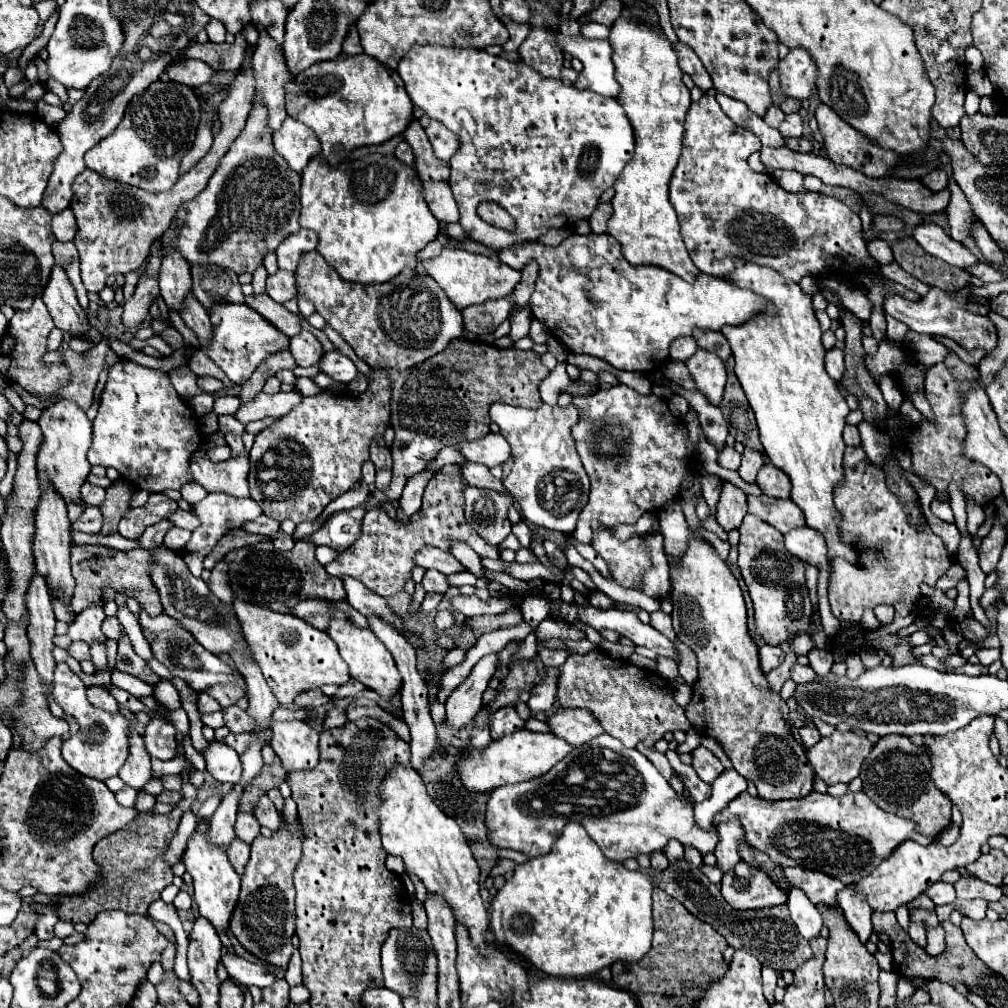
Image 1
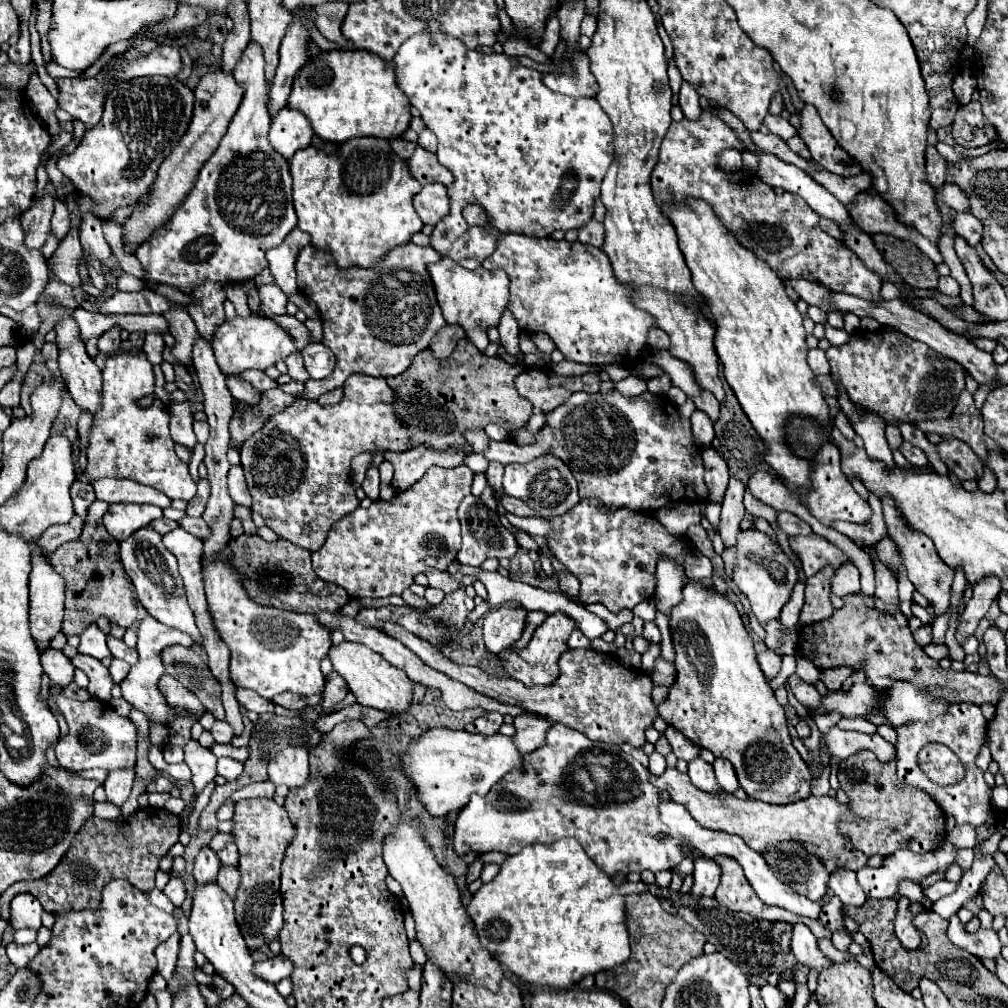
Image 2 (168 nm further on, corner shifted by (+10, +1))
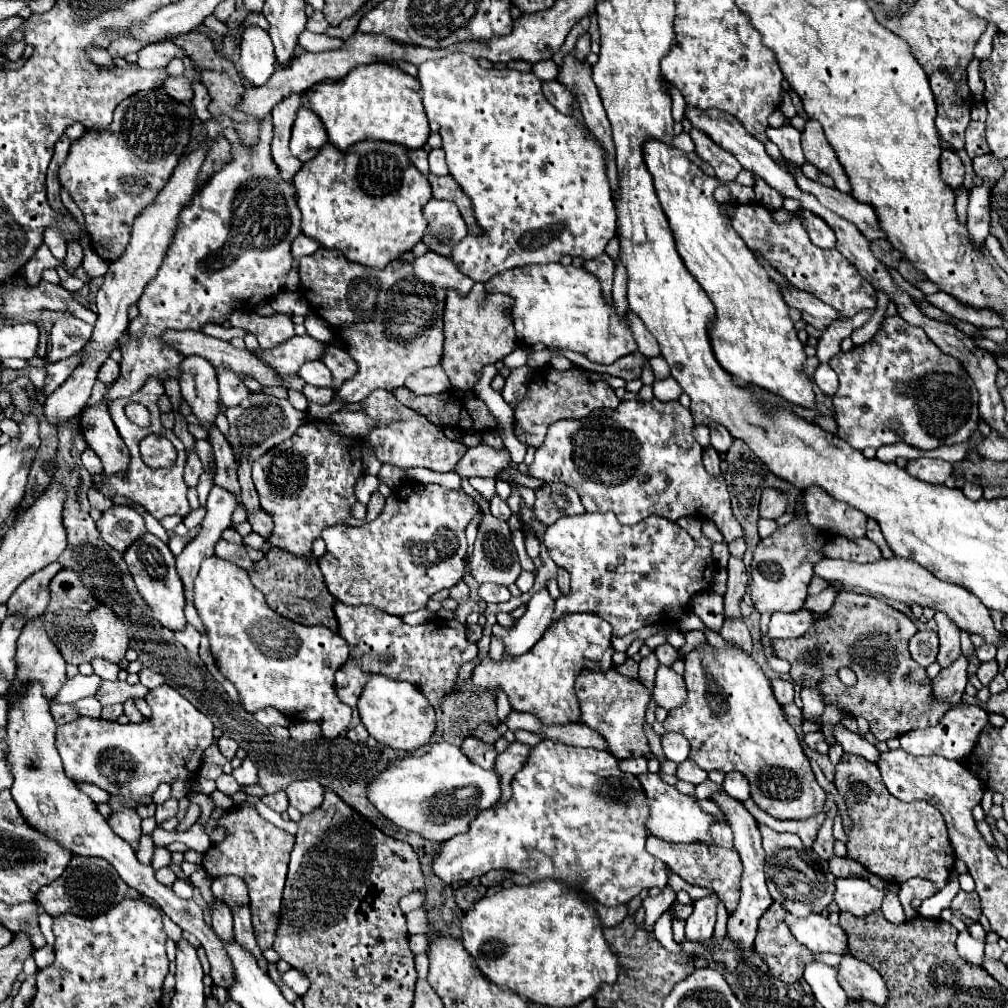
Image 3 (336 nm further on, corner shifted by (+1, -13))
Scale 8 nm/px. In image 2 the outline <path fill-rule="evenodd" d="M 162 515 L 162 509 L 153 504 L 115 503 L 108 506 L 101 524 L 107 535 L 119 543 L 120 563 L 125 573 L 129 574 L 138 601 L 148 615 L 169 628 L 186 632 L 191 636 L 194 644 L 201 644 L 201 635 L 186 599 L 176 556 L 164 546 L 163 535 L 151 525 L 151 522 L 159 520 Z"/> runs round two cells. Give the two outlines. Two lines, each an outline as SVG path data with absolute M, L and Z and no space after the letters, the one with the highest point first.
M115 503L108 506L101 524L107 535L120 543L137 529L162 518L162 515L162 509L153 504Z
M144 525L137 529L126 540L119 543L119 559L123 570L129 574L138 601L152 619L158 620L169 628L177 628L186 632L193 639L194 644L201 644L201 635L191 608L189 608L183 588L183 581L178 572L176 556L164 546L163 535L152 525Z

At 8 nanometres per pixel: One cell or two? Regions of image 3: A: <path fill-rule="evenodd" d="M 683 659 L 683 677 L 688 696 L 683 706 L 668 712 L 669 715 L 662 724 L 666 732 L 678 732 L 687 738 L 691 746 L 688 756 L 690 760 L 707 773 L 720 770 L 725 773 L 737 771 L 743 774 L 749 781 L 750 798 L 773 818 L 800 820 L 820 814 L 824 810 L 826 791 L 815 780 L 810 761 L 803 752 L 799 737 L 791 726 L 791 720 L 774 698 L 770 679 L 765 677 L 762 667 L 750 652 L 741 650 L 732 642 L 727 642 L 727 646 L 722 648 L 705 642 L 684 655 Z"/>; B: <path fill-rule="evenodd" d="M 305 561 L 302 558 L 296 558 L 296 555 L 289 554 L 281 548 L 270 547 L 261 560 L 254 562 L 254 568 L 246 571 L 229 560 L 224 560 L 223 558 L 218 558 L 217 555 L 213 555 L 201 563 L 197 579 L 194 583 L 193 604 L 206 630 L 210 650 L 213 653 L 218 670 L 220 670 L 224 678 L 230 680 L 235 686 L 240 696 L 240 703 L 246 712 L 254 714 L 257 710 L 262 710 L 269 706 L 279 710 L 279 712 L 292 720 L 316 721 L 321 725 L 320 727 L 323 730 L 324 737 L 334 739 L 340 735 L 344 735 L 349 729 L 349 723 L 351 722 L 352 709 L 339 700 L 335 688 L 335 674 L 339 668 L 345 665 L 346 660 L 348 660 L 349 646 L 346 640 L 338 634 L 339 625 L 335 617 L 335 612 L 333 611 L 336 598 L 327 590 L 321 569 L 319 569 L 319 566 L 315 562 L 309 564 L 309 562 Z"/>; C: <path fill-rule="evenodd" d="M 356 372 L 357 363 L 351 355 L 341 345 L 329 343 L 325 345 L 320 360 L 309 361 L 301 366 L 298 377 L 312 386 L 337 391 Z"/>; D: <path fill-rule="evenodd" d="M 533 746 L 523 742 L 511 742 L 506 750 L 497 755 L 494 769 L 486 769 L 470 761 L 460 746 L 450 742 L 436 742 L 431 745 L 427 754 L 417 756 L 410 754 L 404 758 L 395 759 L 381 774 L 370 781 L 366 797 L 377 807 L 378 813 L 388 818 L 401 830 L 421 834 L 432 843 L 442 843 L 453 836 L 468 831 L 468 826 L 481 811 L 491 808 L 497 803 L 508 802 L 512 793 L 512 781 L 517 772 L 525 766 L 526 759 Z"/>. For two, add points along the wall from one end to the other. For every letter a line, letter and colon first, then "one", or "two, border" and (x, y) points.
A: one
B: two, border (248, 571), (250, 582), (277, 613), (305, 625), (325, 625), (337, 632)
C: two, border (320, 358), (332, 375), (333, 388)
D: two, border (494, 768), (500, 777), (501, 792), (498, 799), (499, 802)

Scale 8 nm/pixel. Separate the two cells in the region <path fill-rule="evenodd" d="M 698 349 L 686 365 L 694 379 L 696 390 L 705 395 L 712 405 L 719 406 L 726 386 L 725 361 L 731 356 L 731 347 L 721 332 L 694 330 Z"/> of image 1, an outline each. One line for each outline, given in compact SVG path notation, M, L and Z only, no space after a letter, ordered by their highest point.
M694 330L693 338L699 348L708 349L716 353L722 361L728 360L731 356L731 347L726 337L721 332Z
M698 348L686 365L694 379L696 390L705 395L712 405L719 406L726 386L725 362L704 348Z

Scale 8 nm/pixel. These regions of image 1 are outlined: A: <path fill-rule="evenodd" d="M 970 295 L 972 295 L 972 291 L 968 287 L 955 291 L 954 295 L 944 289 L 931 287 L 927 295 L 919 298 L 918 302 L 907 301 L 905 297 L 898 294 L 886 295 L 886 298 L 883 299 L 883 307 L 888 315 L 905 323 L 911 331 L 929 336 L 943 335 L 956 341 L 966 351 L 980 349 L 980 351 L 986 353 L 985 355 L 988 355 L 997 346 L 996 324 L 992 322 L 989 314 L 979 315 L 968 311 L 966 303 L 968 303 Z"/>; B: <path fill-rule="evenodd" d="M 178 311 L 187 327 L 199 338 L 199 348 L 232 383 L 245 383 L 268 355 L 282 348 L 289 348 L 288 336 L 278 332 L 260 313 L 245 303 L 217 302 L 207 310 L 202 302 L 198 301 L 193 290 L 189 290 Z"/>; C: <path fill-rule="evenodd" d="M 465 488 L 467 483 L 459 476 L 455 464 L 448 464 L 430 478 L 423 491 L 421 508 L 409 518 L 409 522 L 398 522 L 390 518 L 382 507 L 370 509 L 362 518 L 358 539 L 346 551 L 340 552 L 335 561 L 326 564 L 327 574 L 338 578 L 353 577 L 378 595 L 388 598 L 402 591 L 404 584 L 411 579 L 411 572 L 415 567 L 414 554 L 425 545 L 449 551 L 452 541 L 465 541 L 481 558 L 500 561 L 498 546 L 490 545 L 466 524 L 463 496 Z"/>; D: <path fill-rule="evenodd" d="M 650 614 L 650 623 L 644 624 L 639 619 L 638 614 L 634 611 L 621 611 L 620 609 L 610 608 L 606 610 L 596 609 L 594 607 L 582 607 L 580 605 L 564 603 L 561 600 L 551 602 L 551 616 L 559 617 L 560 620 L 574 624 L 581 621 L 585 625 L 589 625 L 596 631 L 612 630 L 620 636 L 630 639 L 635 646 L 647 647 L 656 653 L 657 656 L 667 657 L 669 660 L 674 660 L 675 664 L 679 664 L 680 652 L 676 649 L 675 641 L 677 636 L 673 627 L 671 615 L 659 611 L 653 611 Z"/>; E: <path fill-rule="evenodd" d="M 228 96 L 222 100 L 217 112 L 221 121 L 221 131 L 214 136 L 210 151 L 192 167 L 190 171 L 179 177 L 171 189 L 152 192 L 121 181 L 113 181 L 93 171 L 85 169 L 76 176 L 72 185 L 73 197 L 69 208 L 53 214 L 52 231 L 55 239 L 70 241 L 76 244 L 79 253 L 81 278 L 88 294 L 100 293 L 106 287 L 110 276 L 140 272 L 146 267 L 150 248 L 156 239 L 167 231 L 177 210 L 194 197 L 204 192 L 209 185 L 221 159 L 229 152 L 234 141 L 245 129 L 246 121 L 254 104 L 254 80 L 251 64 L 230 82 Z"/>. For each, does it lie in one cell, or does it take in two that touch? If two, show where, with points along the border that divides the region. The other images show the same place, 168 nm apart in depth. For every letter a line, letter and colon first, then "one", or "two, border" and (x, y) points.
A: one
B: two, border (208, 310), (207, 315), (211, 336), (205, 343), (200, 343)
C: one
D: two, border (649, 625), (662, 633), (674, 642)
E: two, border (69, 207), (76, 221), (76, 231), (73, 239)

